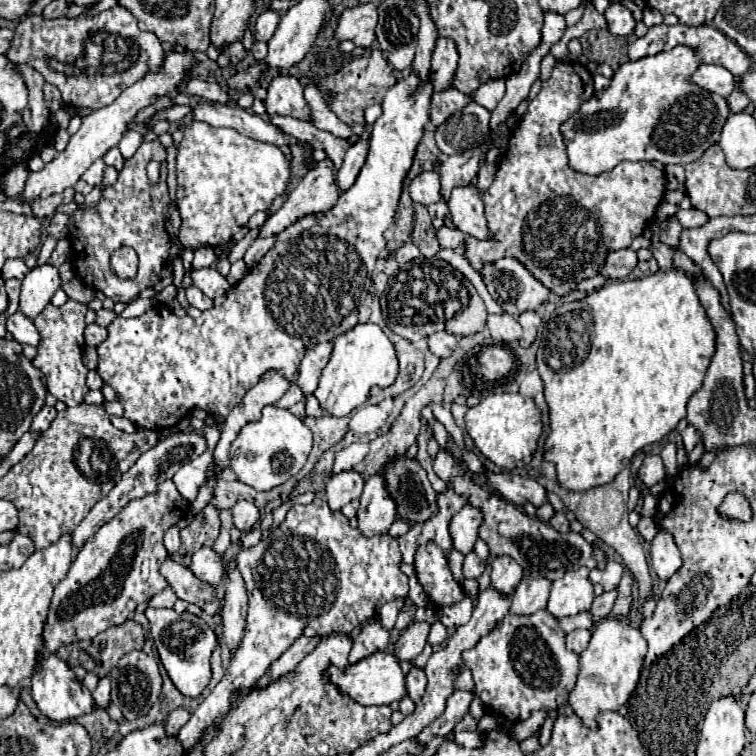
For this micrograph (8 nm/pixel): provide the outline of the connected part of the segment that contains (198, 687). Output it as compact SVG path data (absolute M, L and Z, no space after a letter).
M148 607L146 617L150 621L150 635L158 649L160 661L174 687L186 697L198 697L210 683L210 655L216 647L216 635L212 627L188 611L176 613L174 609Z

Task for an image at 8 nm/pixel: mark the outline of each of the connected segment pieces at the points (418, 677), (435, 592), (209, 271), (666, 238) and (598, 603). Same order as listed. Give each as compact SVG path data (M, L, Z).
M412 665L410 667L410 673L406 675L406 689L408 689L408 697L418 703L420 697L424 695L424 689L426 689L426 675L420 667Z
M424 543L414 557L416 577L434 609L452 607L464 599L462 585L452 577L448 559L436 543Z
M206 267L206 269L192 271L192 279L194 279L194 285L196 285L204 295L208 295L210 299L224 295L224 293L230 289L230 283L226 281L224 275L218 273L216 267Z
M672 215L670 221L668 221L668 225L666 225L666 229L662 231L660 239L662 239L666 245L670 245L672 249L676 249L676 245L678 245L678 237L680 237L680 231L682 231L682 225L680 225L678 217Z
M610 589L610 591L604 591L602 595L598 595L594 599L594 603L592 603L594 621L600 621L600 619L604 619L604 617L608 617L612 613L616 597L618 597L618 589Z

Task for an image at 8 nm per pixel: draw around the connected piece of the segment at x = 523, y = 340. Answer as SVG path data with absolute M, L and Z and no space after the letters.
M524 311L518 315L518 323L522 325L522 337L520 337L520 345L522 347L530 347L532 341L536 339L538 327L542 325L542 319L536 311Z

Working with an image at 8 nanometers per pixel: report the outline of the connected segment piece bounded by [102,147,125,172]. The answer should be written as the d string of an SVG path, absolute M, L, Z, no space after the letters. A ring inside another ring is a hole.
M112 147L112 149L110 149L102 159L104 159L104 163L107 166L112 166L119 172L122 170L125 161L124 157L120 155L118 147Z

